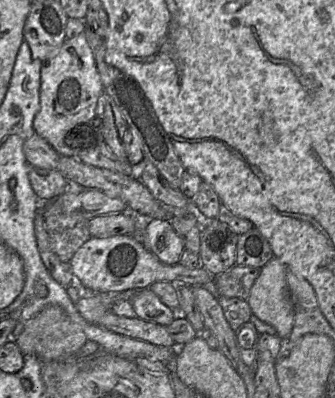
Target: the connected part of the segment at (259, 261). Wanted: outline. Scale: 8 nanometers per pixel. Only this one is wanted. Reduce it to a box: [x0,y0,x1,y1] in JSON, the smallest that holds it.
[235,227,274,269]

